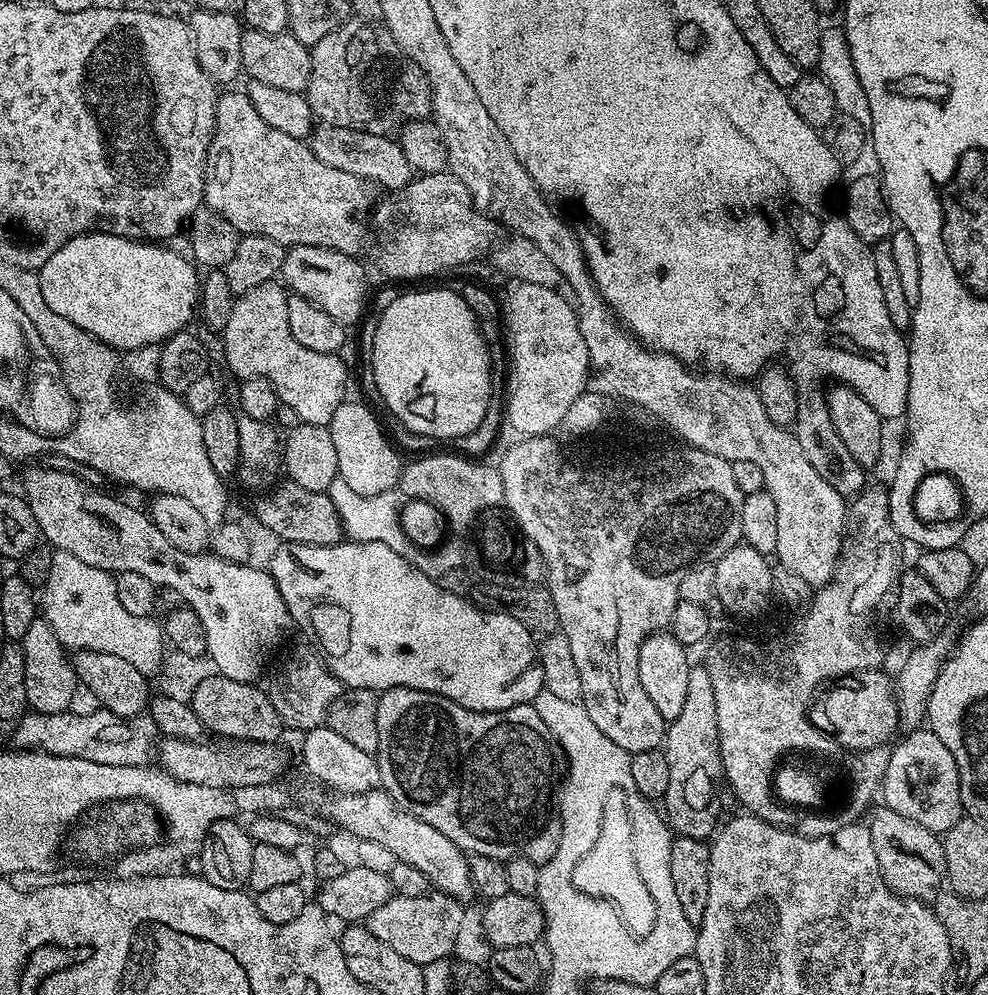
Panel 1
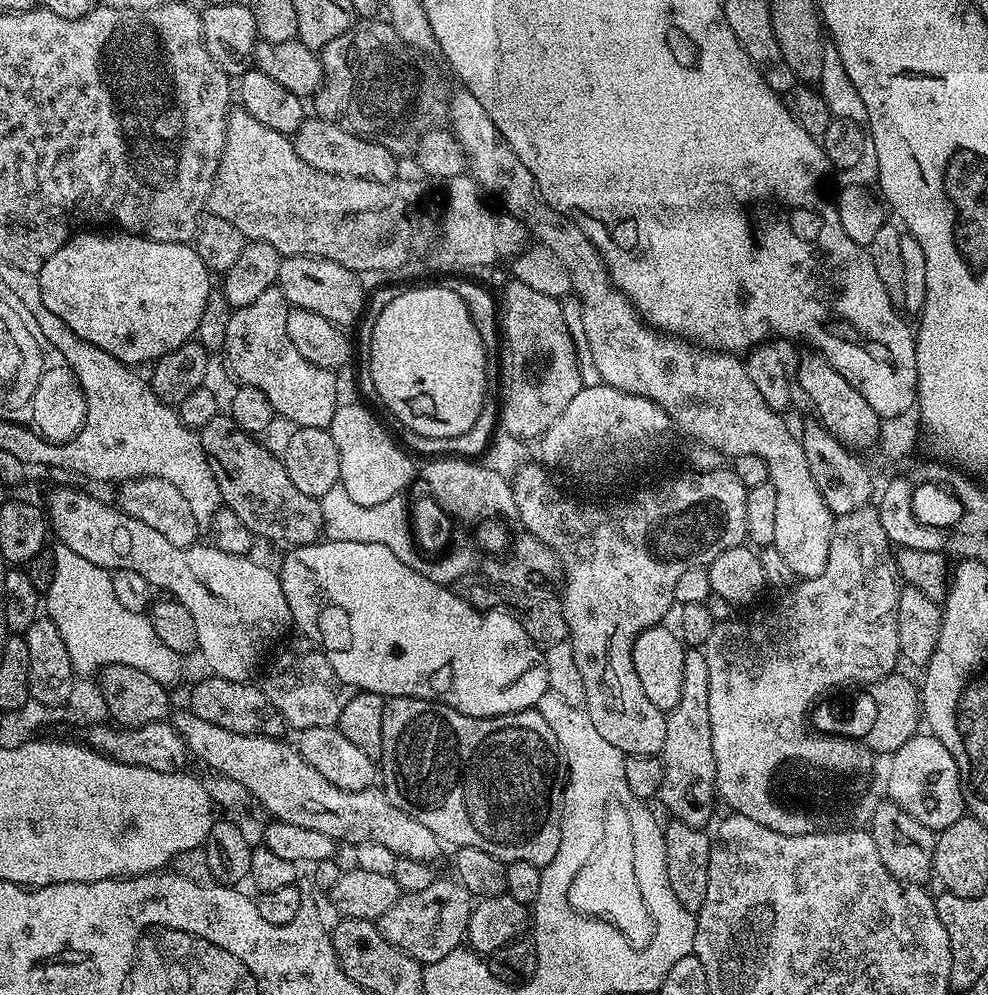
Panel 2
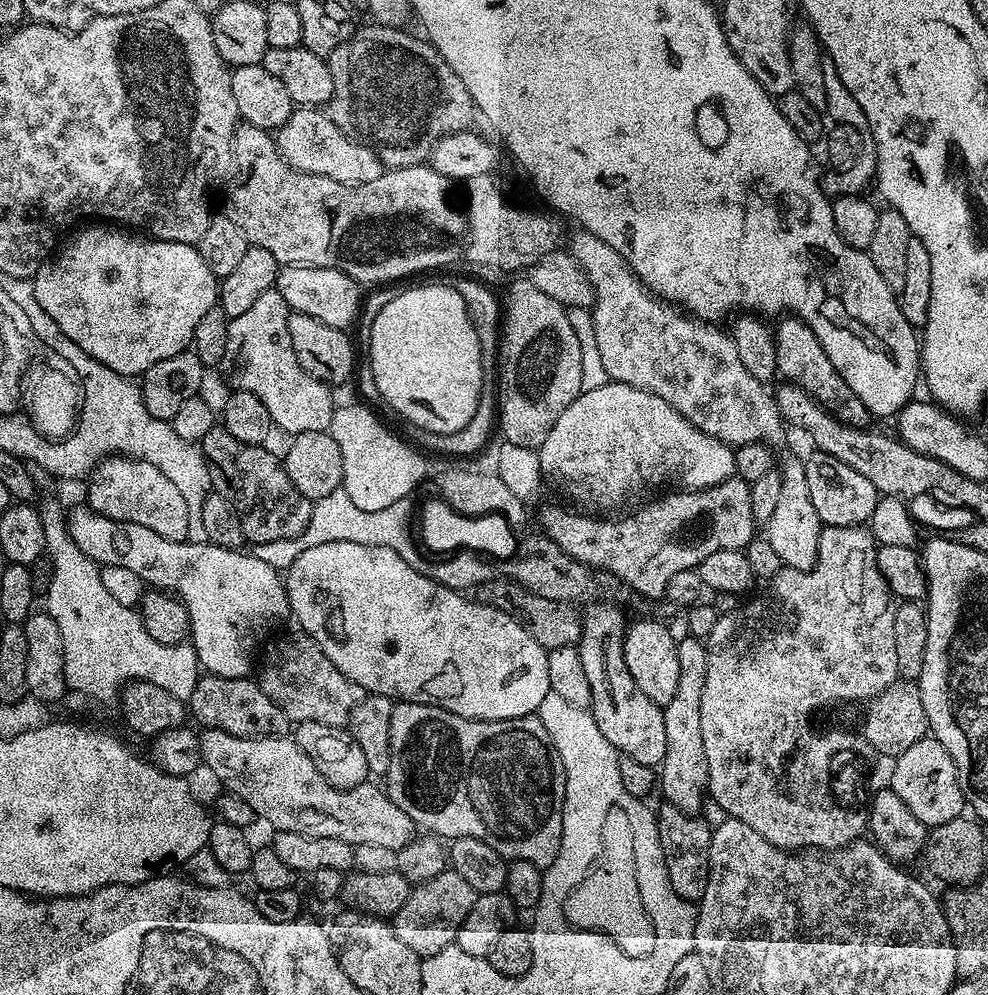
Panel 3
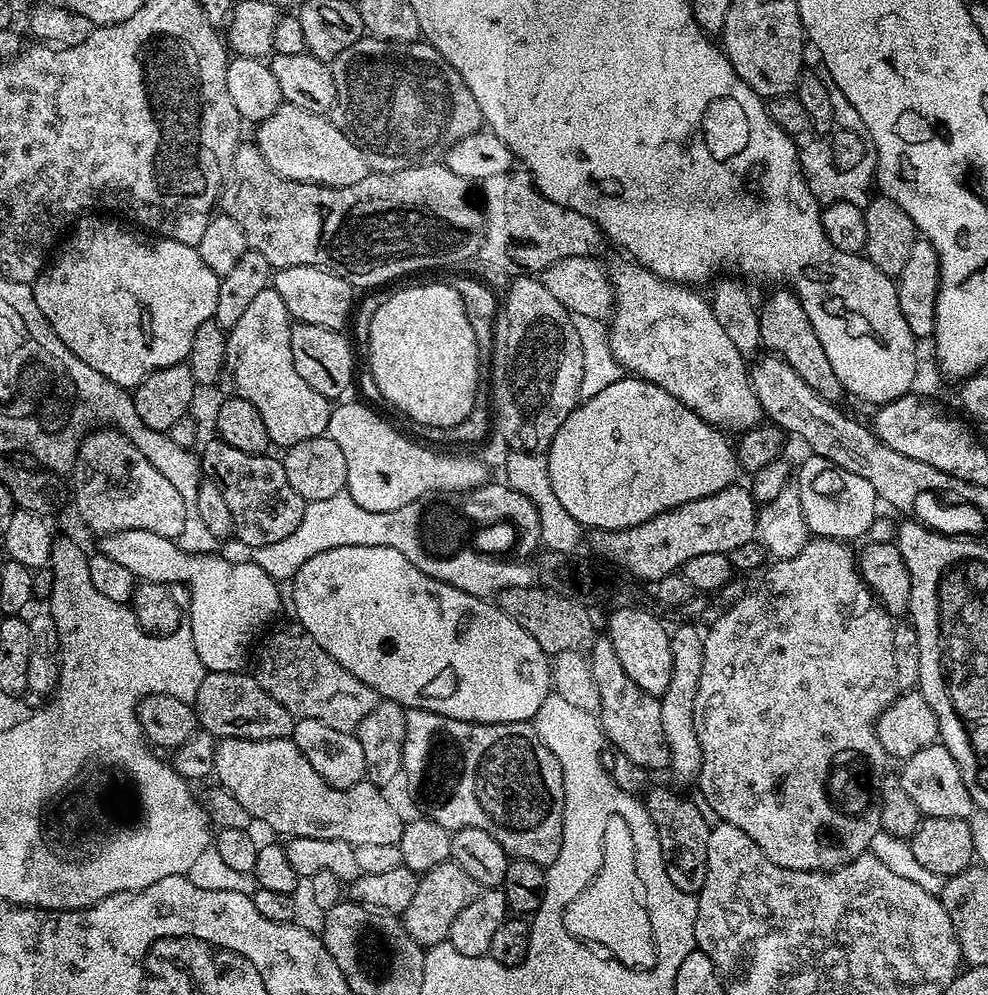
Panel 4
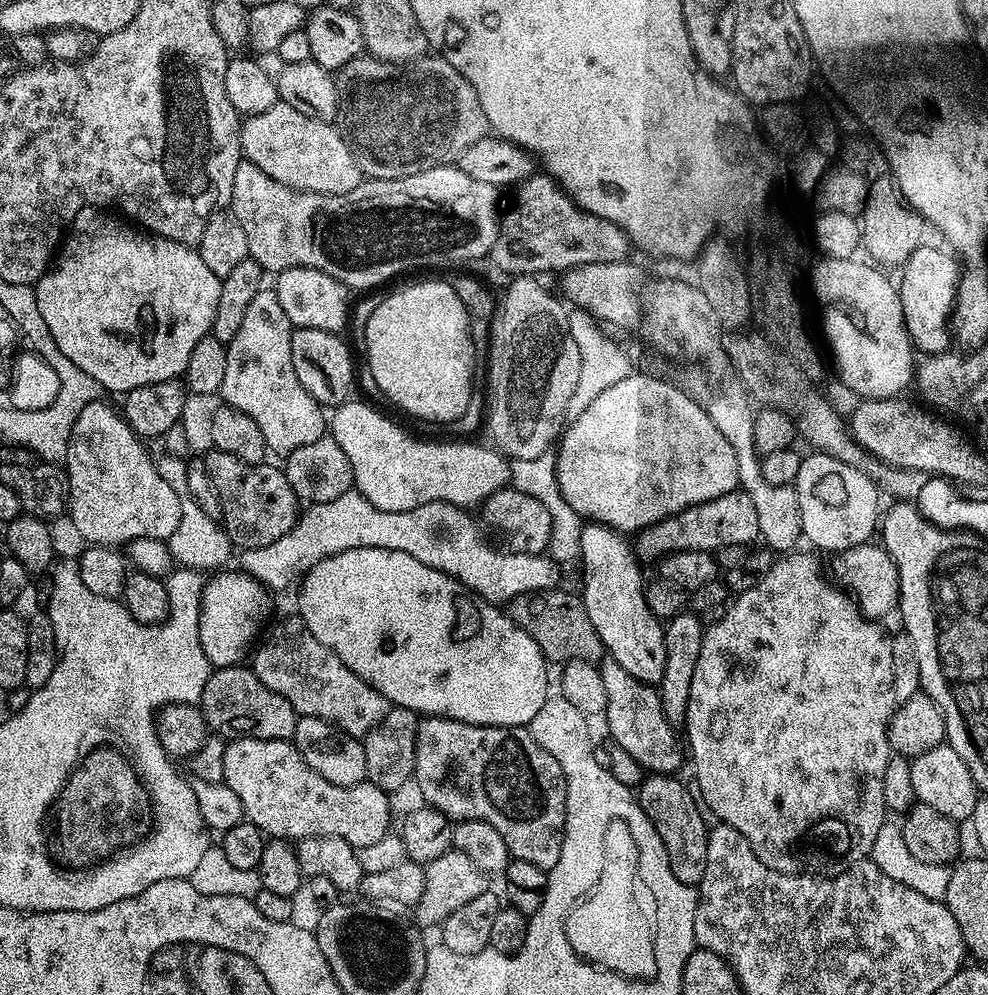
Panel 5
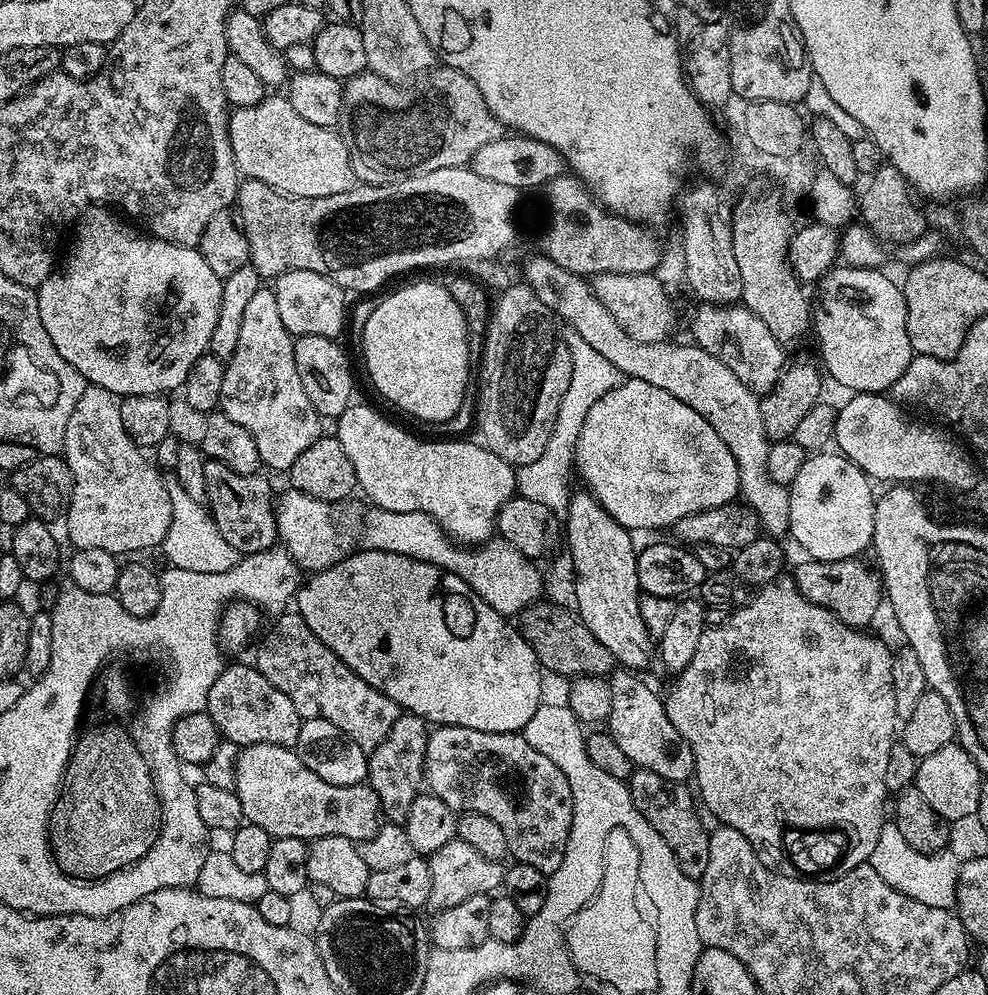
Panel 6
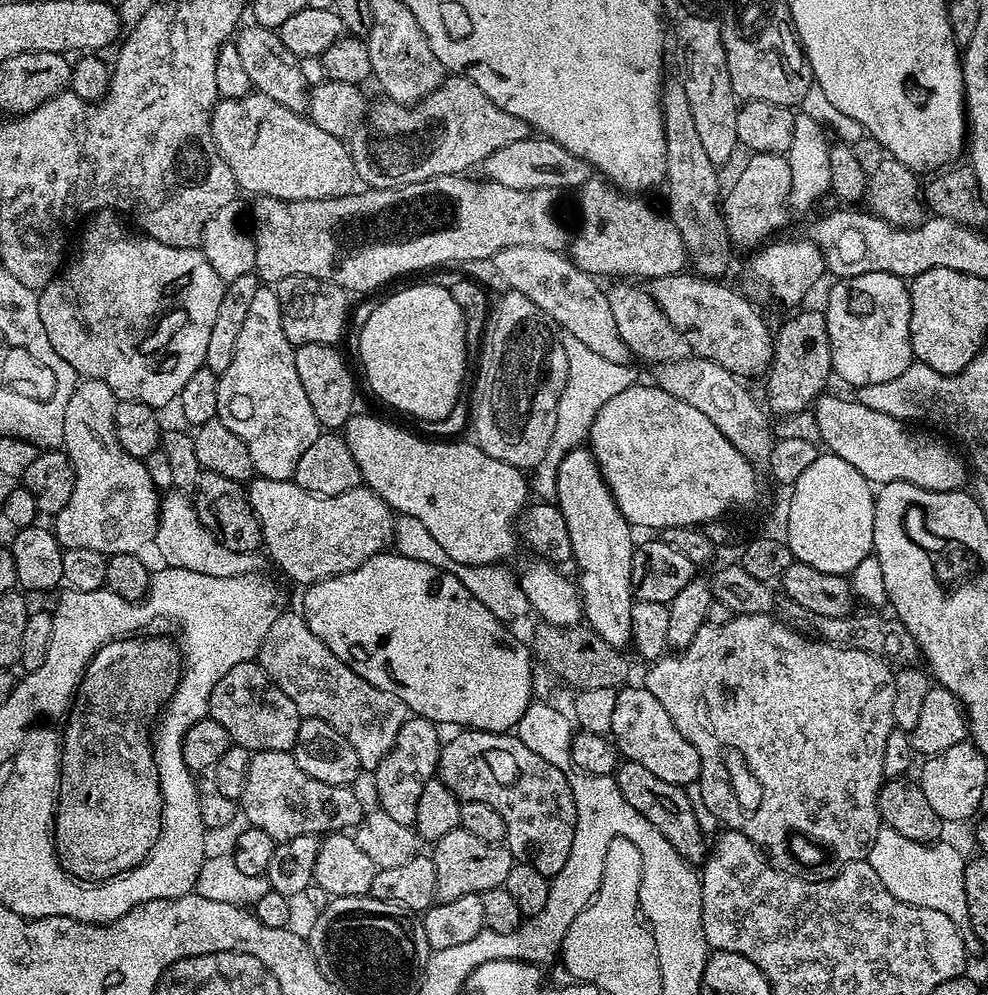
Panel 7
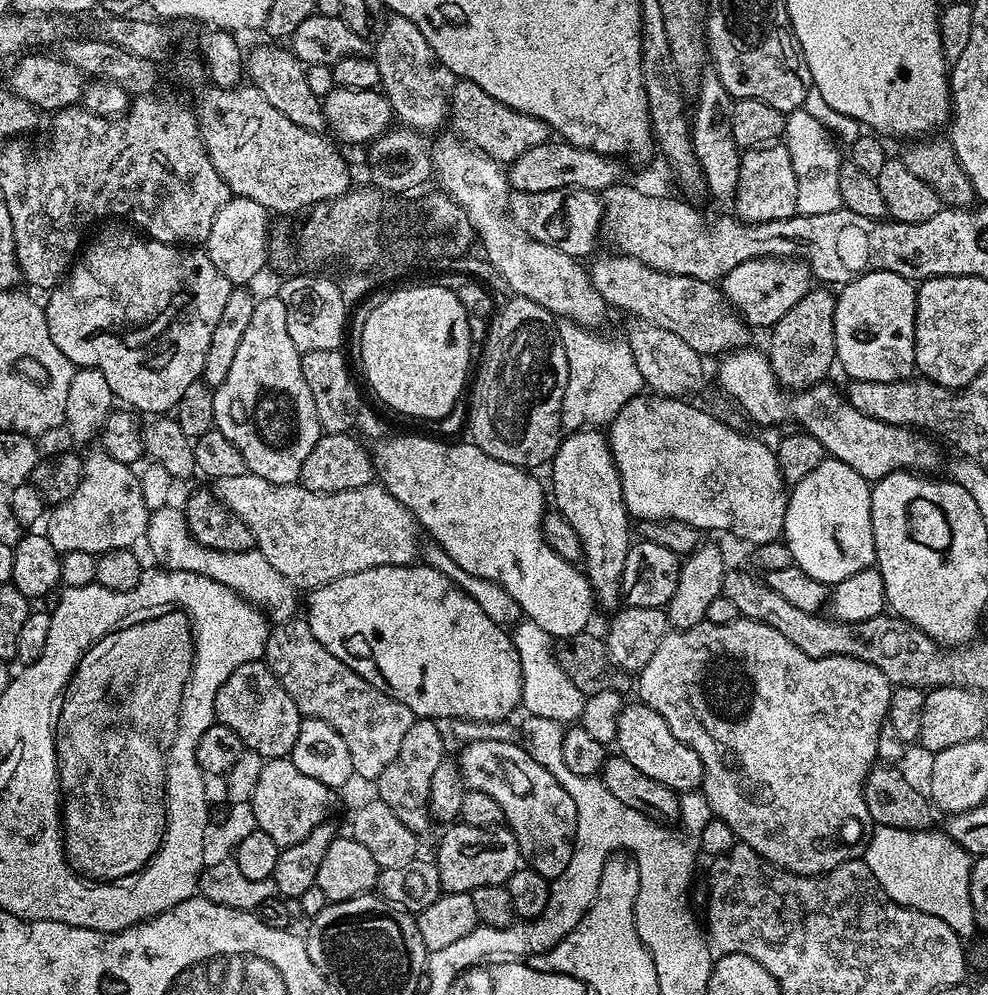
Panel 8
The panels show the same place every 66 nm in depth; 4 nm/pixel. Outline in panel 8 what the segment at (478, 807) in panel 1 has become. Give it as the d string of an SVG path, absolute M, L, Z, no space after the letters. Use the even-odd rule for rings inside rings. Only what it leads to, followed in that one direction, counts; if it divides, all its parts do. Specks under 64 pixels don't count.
M479 738L467 741L458 755L460 773L465 789L482 790L502 806L504 824L518 842L521 861L551 882L566 870L570 854L574 854L578 810L574 810L574 798L562 790L558 778L546 766L538 766L527 748L516 744Z

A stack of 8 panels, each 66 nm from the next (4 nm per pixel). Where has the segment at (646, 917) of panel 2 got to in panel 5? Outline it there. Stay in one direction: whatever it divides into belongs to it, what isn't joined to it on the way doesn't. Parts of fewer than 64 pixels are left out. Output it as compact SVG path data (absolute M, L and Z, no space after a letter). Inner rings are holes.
M615 820L606 826L606 834L602 838L604 853L602 854L602 874L598 882L588 891L584 899L575 904L564 919L564 933L575 952L585 961L618 973L628 979L652 979L657 972L656 938L653 925L644 917L640 904L636 901L636 884L640 871L640 845L636 843L634 834L626 822Z

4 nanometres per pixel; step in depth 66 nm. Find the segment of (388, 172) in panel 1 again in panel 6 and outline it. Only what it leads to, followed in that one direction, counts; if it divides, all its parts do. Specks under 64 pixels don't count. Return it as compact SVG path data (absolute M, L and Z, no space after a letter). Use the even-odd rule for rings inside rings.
M265 95L262 102L254 106L232 108L228 118L228 137L234 154L234 162L241 177L266 182L276 192L284 192L287 196L302 198L326 198L330 194L342 194L357 183L354 170L350 166L348 147L344 145L344 137L339 131L314 126L314 122L306 122L294 106L283 95Z

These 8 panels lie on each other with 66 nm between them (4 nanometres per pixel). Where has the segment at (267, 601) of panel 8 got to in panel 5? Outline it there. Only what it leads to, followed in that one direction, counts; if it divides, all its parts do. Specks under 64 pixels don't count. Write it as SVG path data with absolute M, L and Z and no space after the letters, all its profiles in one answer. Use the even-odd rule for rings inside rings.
M167 454L157 455L155 461L158 474L162 474L162 478L166 478L170 490L174 490L174 494L178 494L178 506L180 507L178 530L174 530L174 534L170 534L170 538L166 542L173 561L179 567L181 564L184 568L196 568L192 570L200 574L223 569L227 565L224 563L231 558L232 552L234 556L234 545L228 535L224 533L223 527L217 521L210 520L206 514L202 514L202 506L198 506L198 502L194 502L194 498L190 498L190 490L186 482L187 463L181 457Z

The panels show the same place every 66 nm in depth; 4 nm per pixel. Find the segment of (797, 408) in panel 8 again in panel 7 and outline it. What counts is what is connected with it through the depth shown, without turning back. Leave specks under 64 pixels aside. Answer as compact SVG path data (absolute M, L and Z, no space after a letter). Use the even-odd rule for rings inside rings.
M825 394L817 399L815 412L816 428L820 431L819 443L823 447L825 444L835 459L850 462L850 466L854 466L854 470L873 485L901 480L935 492L958 492L967 485L964 483L968 480L970 468L965 457L959 451L951 452L943 444L943 439L927 436L924 433L927 431L920 430L915 436L905 421L890 418L890 414L878 414L878 410L862 406L862 402L855 398L843 400L840 396Z

